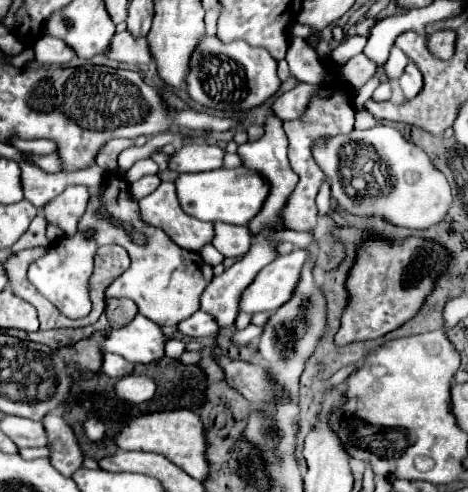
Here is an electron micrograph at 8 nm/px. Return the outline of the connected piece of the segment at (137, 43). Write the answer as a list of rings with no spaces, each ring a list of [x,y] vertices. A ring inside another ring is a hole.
[[[121,31],[113,35],[107,57],[119,63],[129,63],[129,65],[141,65],[151,61],[147,39],[135,39],[129,31]]]

